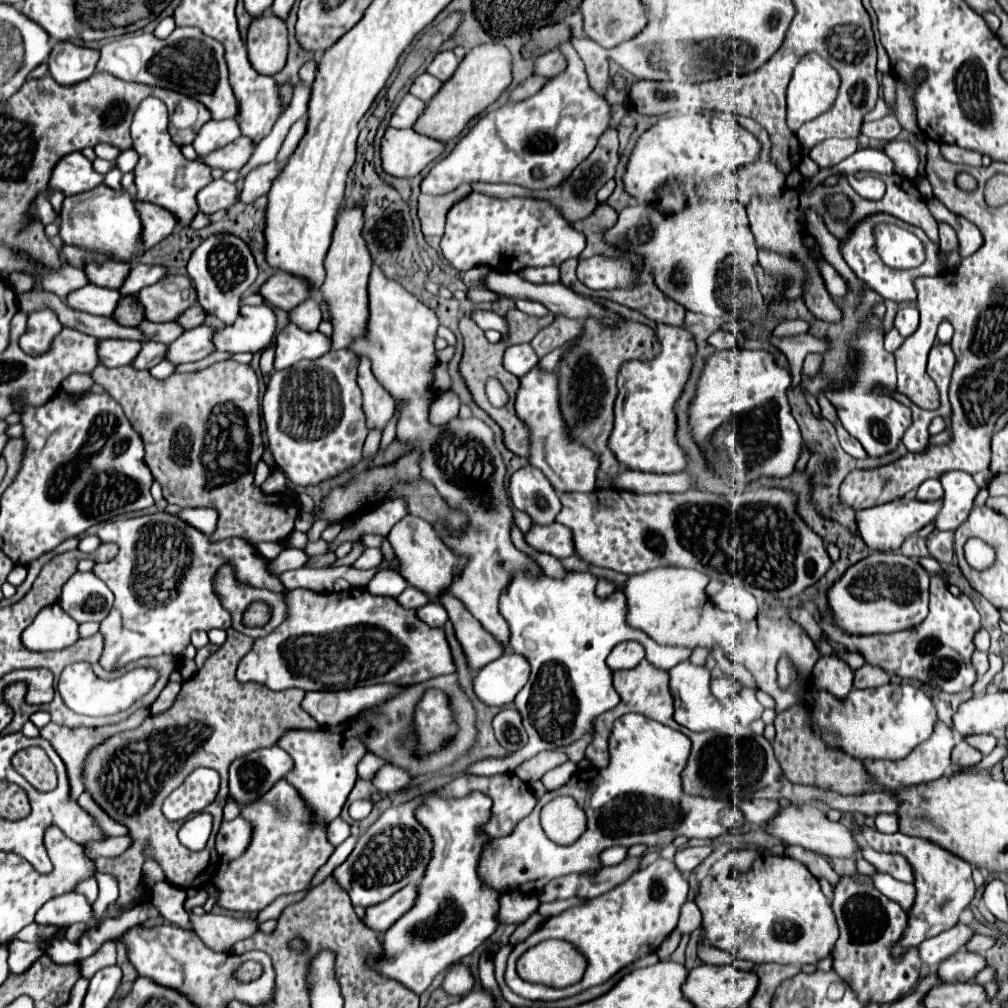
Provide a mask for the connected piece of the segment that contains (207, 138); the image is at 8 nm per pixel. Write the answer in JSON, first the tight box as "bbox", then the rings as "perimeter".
{"bbox":[192,120,240,156],"perimeter":[[[210,120],[200,128],[192,146],[198,156],[208,156],[210,152],[234,142],[240,134],[236,120]]]}

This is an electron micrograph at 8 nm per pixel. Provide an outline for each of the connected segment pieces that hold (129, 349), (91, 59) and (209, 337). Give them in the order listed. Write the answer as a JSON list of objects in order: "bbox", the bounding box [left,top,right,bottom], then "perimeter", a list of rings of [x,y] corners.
[{"bbox":[98,340,142,368],"perimeter":[[[100,340],[98,358],[106,368],[118,368],[124,364],[132,364],[140,350],[142,344],[134,340]]]},{"bbox":[50,42,98,86],"perimeter":[[[56,42],[50,52],[50,74],[62,86],[72,86],[88,80],[98,64],[98,50],[76,46],[72,42]]]},{"bbox":[168,326,218,364],"perimeter":[[[198,326],[192,330],[186,330],[178,340],[168,344],[168,360],[174,364],[182,362],[196,362],[214,352],[214,334],[218,330],[214,326]]]}]

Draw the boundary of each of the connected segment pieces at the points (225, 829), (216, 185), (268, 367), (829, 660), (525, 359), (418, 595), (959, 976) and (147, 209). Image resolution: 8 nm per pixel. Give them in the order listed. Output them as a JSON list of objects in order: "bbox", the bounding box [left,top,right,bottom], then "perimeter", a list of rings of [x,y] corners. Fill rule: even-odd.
[{"bbox":[216,816,254,862],"perimeter":[[[238,816],[232,822],[224,822],[218,836],[216,836],[216,850],[224,862],[236,860],[246,852],[250,846],[250,836],[254,828],[250,828],[250,822],[242,816]]]},{"bbox":[198,178,240,214],"perimeter":[[[222,178],[210,182],[198,194],[198,206],[202,212],[208,212],[208,214],[214,214],[222,208],[228,208],[230,204],[234,204],[234,200],[240,202],[238,188],[234,188],[234,184],[222,180]]]},{"bbox":[260,346,275,375],"perimeter":[[[270,346],[261,353],[260,370],[263,375],[270,375],[273,371],[273,362],[275,357],[275,347]]]},{"bbox":[812,654,852,698],"perimeter":[[[836,654],[820,656],[812,670],[812,686],[816,690],[828,690],[836,698],[844,698],[852,690],[852,670]]]},{"bbox":[503,344,538,378],"perimeter":[[[530,344],[508,346],[503,356],[504,368],[518,378],[522,378],[536,362],[538,362],[538,356]]]},{"bbox":[398,586,430,608],"perimeter":[[[408,586],[400,596],[398,596],[398,602],[400,604],[404,604],[404,608],[422,608],[422,606],[426,606],[428,602],[430,602],[430,598],[424,594],[424,592],[420,592],[418,588],[412,588],[412,586]]]},{"bbox":[938,950,986,982],"perimeter":[[[960,950],[954,956],[946,958],[946,962],[940,964],[938,968],[938,976],[944,982],[954,982],[954,980],[970,980],[974,978],[982,968],[986,968],[986,958],[978,952],[968,952],[968,950]]]},{"bbox":[136,202,176,252],"perimeter":[[[136,202],[136,208],[142,220],[142,252],[148,252],[172,232],[172,228],[176,226],[176,218],[168,210],[154,204]]]}]

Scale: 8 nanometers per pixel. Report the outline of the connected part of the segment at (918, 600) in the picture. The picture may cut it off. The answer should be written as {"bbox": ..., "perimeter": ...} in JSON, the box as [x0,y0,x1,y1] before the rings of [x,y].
{"bbox":[826,552,928,636],"perimeter":[[[876,552],[858,564],[852,564],[826,592],[834,624],[852,636],[888,634],[918,626],[928,616],[928,572],[914,560],[896,552]]]}

